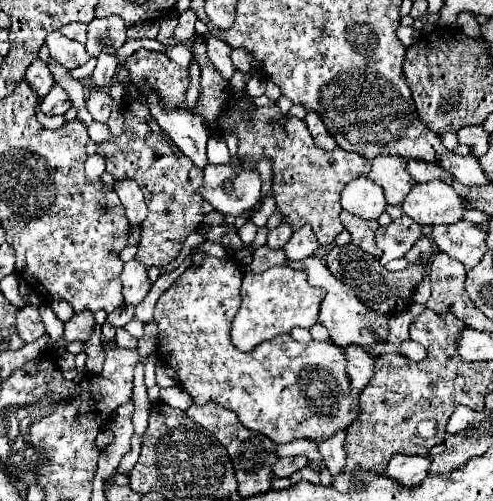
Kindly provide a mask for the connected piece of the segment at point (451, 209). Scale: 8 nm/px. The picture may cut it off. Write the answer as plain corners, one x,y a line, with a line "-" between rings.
443,181
415,183
403,201
403,213
419,225
451,225
457,223
467,203

